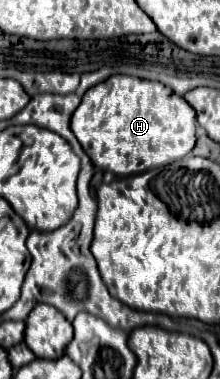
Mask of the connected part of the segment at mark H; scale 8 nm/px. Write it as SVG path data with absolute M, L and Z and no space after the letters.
M113 75L91 87L71 117L71 129L93 165L119 177L139 175L183 159L195 147L195 111L169 87L129 75Z

